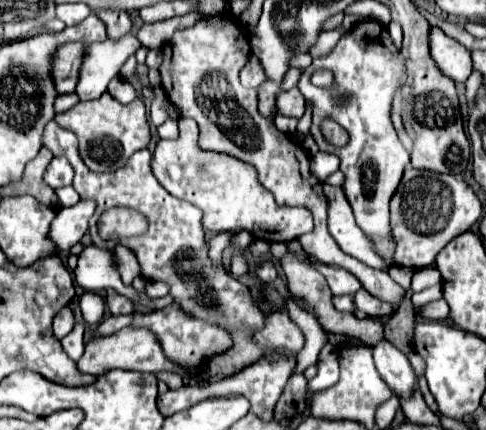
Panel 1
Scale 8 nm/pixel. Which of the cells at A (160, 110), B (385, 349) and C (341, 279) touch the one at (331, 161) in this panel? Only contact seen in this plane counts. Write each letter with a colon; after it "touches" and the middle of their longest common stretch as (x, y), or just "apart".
A: apart
B: apart
C: apart

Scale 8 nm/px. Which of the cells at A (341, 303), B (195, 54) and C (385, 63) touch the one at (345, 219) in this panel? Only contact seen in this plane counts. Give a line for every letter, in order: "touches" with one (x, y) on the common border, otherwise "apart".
A: apart
B: touches (335, 240)
C: touches (361, 230)

